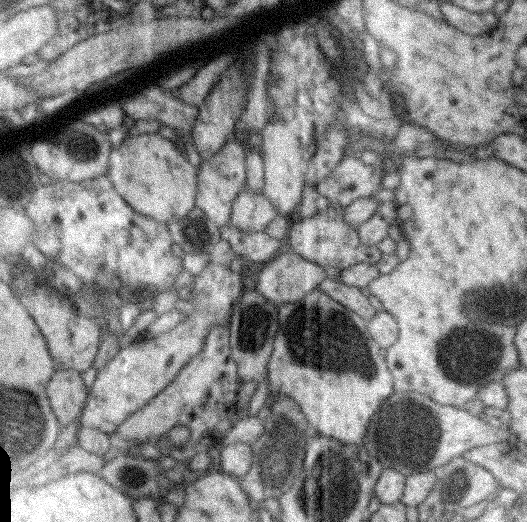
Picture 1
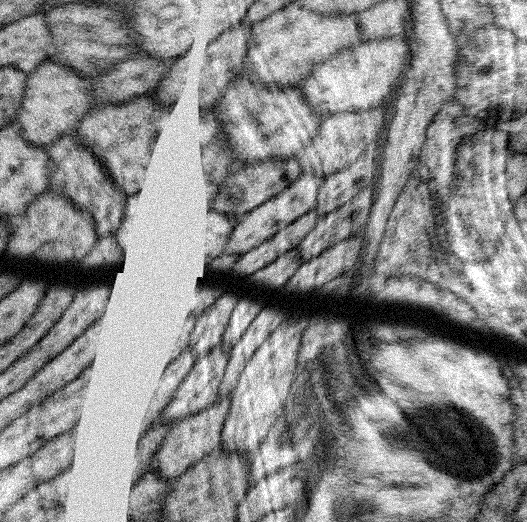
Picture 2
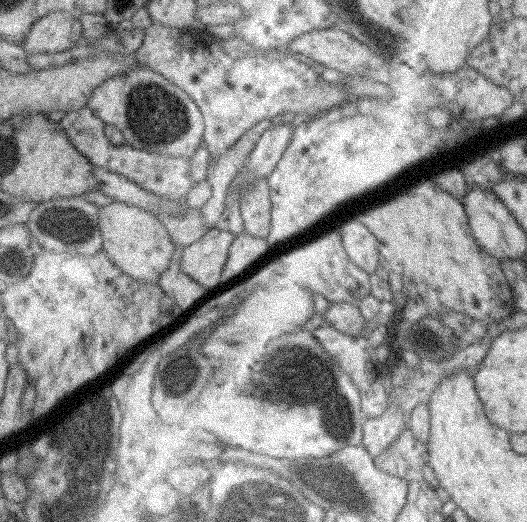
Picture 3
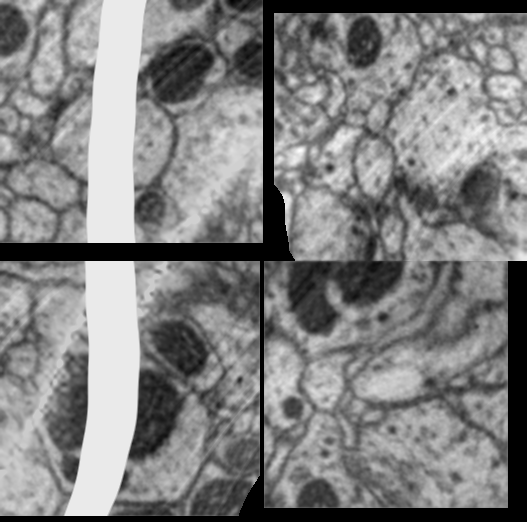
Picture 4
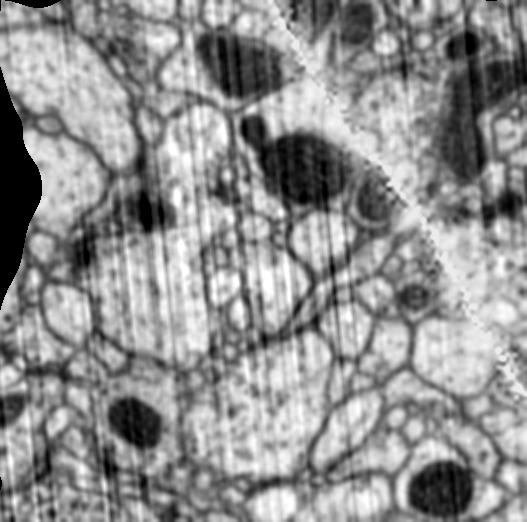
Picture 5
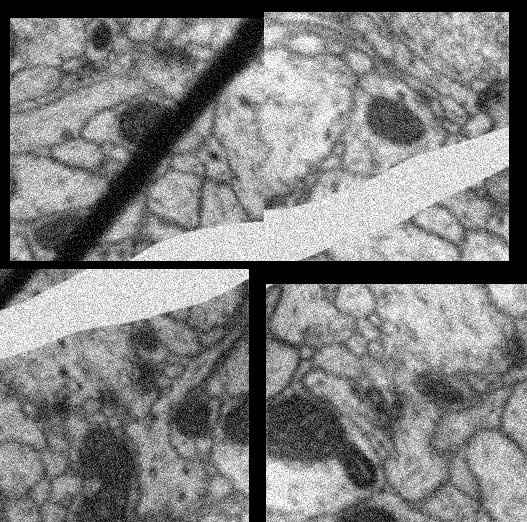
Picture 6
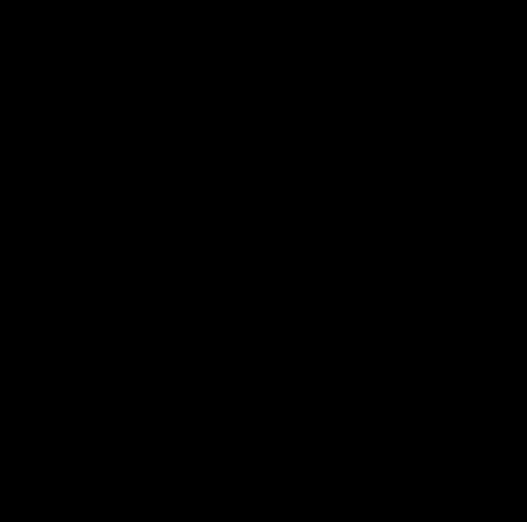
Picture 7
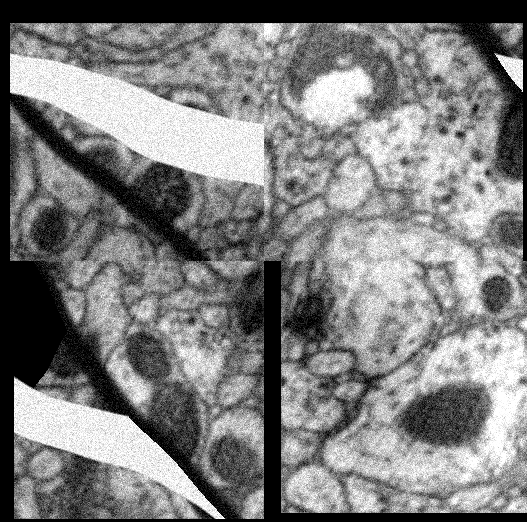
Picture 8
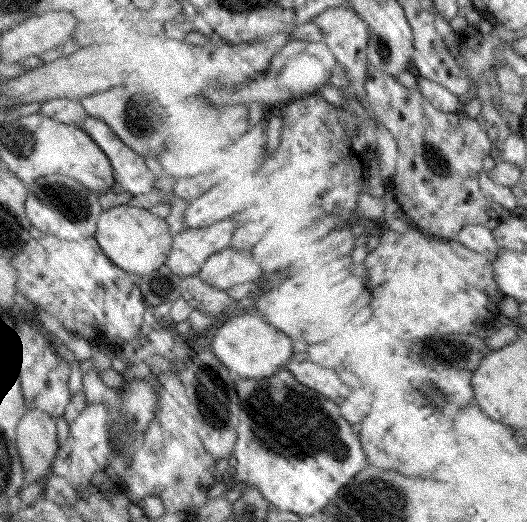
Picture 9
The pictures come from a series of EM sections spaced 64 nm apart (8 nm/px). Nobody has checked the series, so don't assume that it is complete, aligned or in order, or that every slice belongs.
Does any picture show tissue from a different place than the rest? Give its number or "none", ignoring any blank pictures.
2

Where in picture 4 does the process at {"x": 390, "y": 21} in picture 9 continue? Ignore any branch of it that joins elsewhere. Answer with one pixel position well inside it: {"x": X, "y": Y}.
{"x": 280, "y": 367}

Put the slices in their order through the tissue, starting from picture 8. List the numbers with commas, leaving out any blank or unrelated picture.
8, 3, 6, 5, 4, 9, 1

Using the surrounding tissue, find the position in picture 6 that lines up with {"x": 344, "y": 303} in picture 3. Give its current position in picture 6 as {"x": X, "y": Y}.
{"x": 329, "y": 344}

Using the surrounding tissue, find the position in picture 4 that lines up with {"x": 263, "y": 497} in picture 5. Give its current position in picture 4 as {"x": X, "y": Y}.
{"x": 385, "y": 394}

